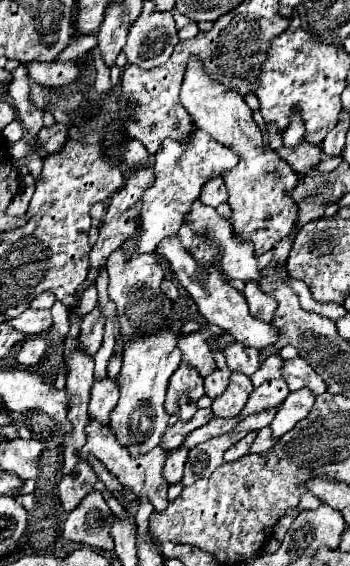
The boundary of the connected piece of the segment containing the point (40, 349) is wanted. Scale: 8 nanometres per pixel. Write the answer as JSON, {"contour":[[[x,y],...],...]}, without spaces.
{"contour":[[[28,338],[24,344],[22,344],[22,348],[20,348],[20,352],[16,354],[16,362],[18,364],[22,364],[22,366],[36,366],[36,364],[40,364],[42,362],[42,358],[46,356],[46,342],[44,342],[44,338]]]}

